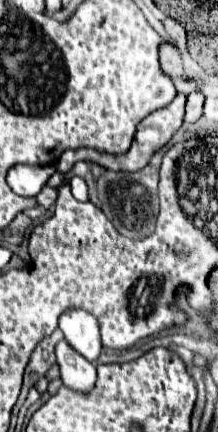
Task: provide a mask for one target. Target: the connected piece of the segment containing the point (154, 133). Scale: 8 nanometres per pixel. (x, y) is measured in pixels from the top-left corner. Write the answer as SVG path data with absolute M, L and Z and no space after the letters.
M177 93L177 97L167 105L167 107L161 107L157 111L153 111L151 115L147 115L139 125L137 125L137 133L135 133L135 139L133 139L133 145L131 149L125 153L125 155L107 155L107 153L99 153L99 151L91 151L91 149L67 149L55 169L59 173L67 173L77 161L93 161L105 169L111 169L111 171L139 171L143 169L147 163L149 163L149 157L159 151L163 145L169 143L169 139L175 135L175 131L181 127L183 123L183 113L185 113L185 101L187 101L187 95L183 93Z

